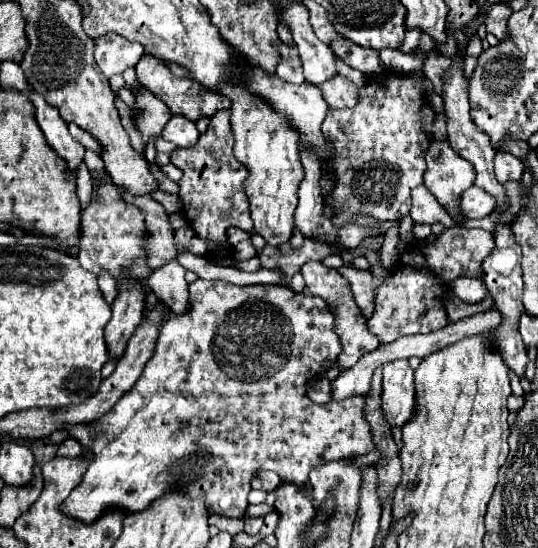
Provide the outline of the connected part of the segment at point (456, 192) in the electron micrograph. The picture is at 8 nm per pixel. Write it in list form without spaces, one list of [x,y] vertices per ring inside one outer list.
[[[433,141],[425,153],[425,161],[425,187],[445,207],[453,221],[461,225],[465,219],[459,211],[461,193],[475,183],[475,169],[463,157],[459,157],[451,145],[447,145],[447,141]]]

